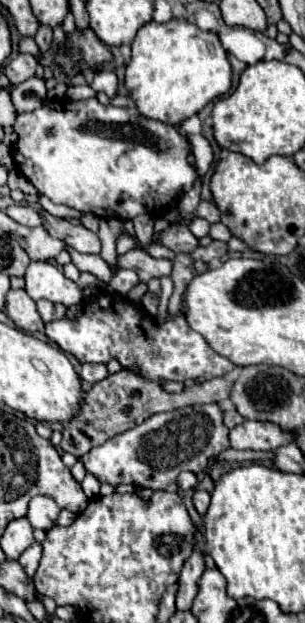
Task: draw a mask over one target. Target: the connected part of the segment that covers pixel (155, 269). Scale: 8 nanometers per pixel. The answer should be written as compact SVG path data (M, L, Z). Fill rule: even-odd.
M129 250L125 256L117 258L117 268L131 268L137 272L141 282L149 282L151 278L171 276L173 260L169 258L151 258L141 250Z

